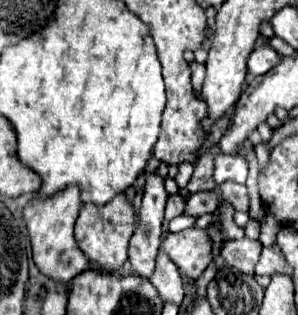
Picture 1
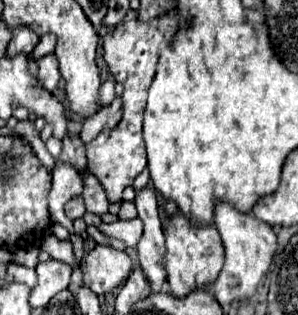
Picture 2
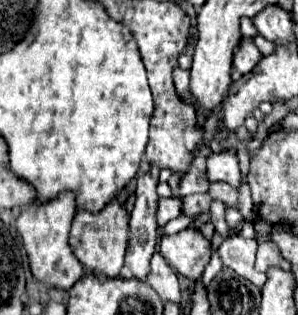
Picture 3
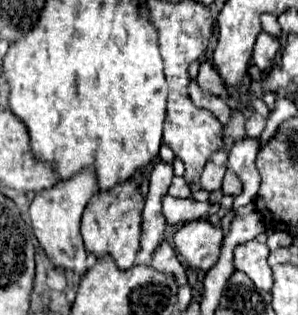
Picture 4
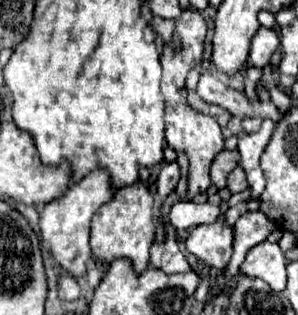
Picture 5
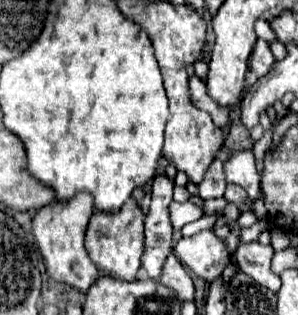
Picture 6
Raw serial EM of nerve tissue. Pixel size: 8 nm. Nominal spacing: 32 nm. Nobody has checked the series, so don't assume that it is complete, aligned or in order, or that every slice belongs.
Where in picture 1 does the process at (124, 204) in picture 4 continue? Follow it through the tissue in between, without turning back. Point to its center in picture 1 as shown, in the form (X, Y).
(103, 233)

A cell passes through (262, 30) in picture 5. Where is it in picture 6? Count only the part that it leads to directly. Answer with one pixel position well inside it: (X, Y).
(262, 58)

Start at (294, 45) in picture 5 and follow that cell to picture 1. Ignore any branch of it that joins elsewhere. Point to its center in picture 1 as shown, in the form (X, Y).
(295, 81)

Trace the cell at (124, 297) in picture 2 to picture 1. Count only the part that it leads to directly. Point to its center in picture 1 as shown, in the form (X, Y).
(166, 278)

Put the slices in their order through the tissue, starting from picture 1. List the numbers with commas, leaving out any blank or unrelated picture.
1, 3, 6, 2, 4, 5

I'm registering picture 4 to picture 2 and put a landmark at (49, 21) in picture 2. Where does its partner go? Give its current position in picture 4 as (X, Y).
(267, 2)

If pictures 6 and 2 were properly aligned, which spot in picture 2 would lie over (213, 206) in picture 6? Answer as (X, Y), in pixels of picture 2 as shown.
(95, 223)

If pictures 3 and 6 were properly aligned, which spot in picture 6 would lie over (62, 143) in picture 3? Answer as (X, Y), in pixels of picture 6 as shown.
(78, 147)

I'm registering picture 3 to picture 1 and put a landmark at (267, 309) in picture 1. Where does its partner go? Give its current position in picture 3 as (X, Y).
(266, 308)

